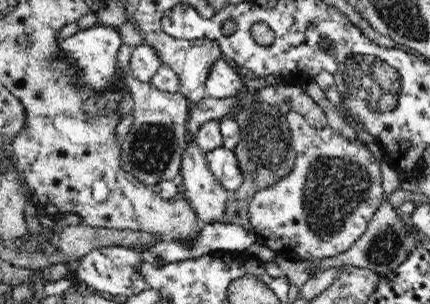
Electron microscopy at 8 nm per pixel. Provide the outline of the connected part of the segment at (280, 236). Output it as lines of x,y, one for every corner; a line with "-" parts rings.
288,111
286,113
286,122
290,127
291,137
293,138
293,147
296,151
296,158
294,168
280,180
275,181
268,188
257,190
250,199
249,202
249,221
253,226
252,230
256,237
259,239
259,243
270,248
274,255
282,255
286,258
298,258
300,260
318,260
324,258
334,258
342,252
346,252
352,247
352,244
359,240
366,231
367,224
370,222
372,216
377,211
377,208
382,202
382,196
384,196
384,190
382,189
382,170
380,169
381,161
379,157
374,154
374,151
370,150
370,147
362,141
350,142
344,136
336,133
331,127
326,125
324,128
312,127
307,122
306,117
296,111

